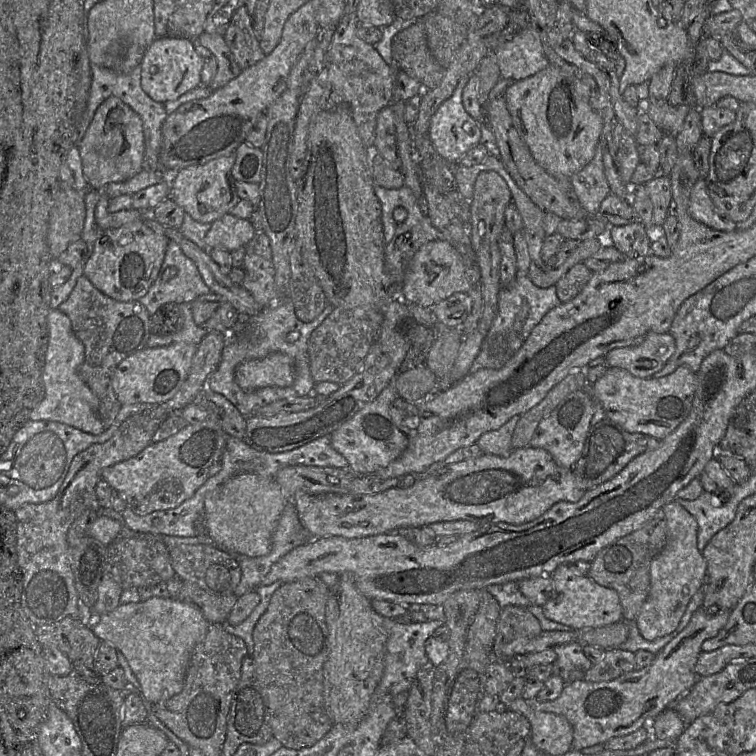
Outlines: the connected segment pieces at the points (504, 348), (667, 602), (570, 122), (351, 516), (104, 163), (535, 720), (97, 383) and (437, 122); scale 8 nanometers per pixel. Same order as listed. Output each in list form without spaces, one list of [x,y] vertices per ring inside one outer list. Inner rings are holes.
[[[519,273],[507,287],[501,287],[498,296],[496,316],[488,330],[480,352],[474,360],[471,372],[479,369],[500,369],[520,349],[533,328],[551,309],[561,303],[557,296],[556,285],[542,288],[536,286],[528,273]]]
[[[675,500],[665,504],[661,511],[667,522],[666,544],[651,561],[649,593],[635,621],[648,641],[666,636],[678,627],[689,601],[703,587],[707,575],[706,560],[697,547],[695,517]]]
[[[549,63],[536,74],[514,81],[506,89],[504,99],[513,126],[534,160],[548,173],[571,178],[593,159],[600,142],[603,119],[590,106],[589,87],[577,77],[575,71],[566,71]]]
[[[530,445],[513,449],[506,456],[482,454],[447,465],[409,487],[392,487],[375,495],[313,495],[297,491],[294,504],[299,520],[313,539],[323,537],[362,538],[389,533],[401,527],[423,527],[435,522],[469,520],[480,524],[522,524],[540,517],[559,501],[577,502],[586,490],[580,488],[571,468],[558,465],[549,452]]]
[[[107,98],[97,109],[78,142],[83,174],[90,189],[103,190],[109,183],[124,182],[144,169],[145,143],[140,116],[121,99]]]
[[[519,697],[506,709],[522,714],[530,723],[529,738],[540,751],[550,755],[562,755],[571,749],[573,728],[562,715],[532,709]]]
[[[84,275],[77,279],[71,293],[58,309],[69,317],[75,336],[84,345],[84,360],[78,374],[96,395],[98,415],[107,429],[122,406],[112,386],[113,374],[124,358],[147,347],[151,316],[139,300],[121,302],[112,299],[95,288]]]
[[[469,75],[462,78],[452,95],[443,101],[430,119],[429,139],[436,152],[450,162],[458,162],[480,143],[480,124],[464,109],[462,91]]]

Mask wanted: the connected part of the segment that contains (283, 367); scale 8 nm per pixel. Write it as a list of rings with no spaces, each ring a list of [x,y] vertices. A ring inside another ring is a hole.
[[[281,352],[269,354],[262,359],[244,361],[235,371],[235,381],[244,391],[291,387],[294,379],[294,360]]]

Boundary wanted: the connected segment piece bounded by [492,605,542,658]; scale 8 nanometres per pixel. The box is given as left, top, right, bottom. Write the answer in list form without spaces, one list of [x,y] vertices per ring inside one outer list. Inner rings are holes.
[[[501,607],[493,640],[493,658],[500,658],[500,647],[516,639],[531,639],[542,632],[539,621],[528,607]]]

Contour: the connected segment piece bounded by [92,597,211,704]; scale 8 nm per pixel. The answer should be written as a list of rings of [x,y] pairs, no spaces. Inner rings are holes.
[[[152,597],[137,603],[120,604],[93,622],[93,632],[125,656],[140,683],[143,699],[151,704],[180,693],[195,646],[206,636],[209,625],[202,612],[178,597]]]

